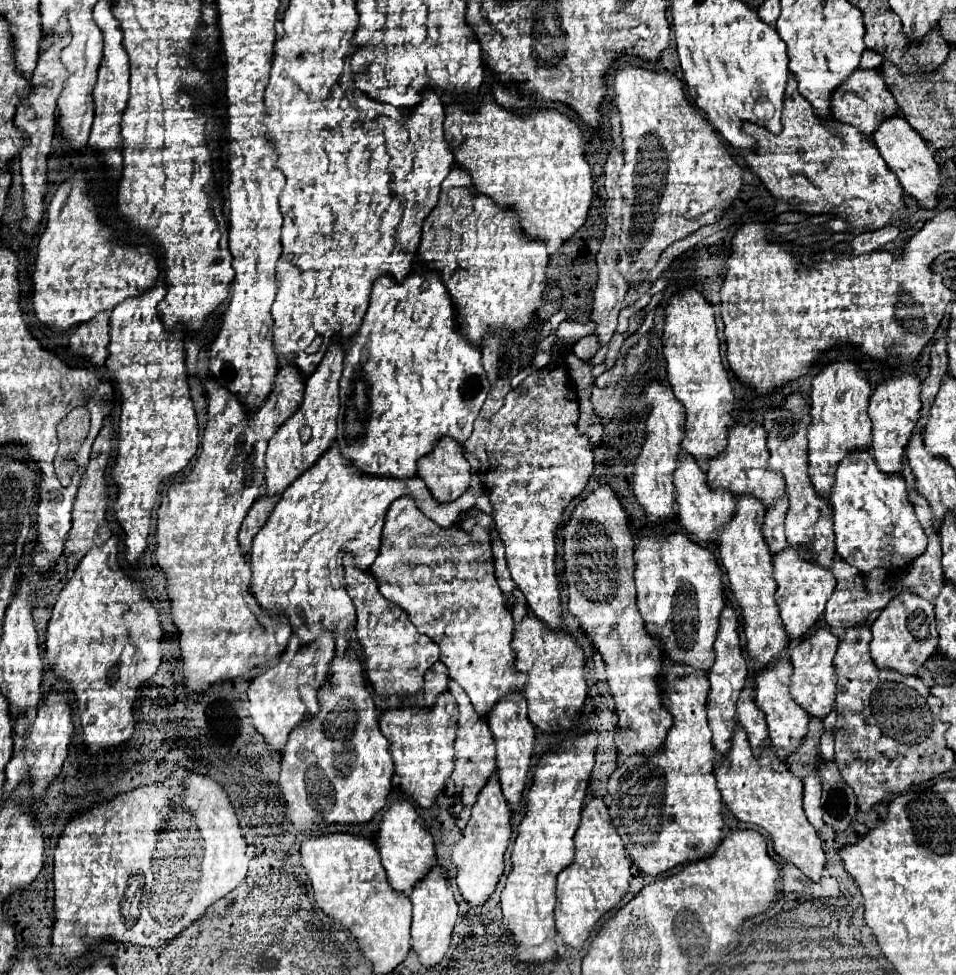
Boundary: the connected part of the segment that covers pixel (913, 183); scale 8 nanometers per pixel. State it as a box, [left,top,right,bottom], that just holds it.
[871,114,939,208]

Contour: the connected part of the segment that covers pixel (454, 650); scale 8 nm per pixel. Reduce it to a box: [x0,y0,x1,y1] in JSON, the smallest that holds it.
[371,496,527,718]

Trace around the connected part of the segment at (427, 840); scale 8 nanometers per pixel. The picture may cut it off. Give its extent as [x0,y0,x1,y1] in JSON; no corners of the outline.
[377,798,435,892]

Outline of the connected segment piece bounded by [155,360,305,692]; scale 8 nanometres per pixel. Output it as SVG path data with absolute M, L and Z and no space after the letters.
M283 360L275 380L273 380L273 388L267 396L267 400L257 408L257 410L249 410L233 392L229 392L227 388L223 388L221 384L217 384L217 380L213 380L213 376L207 376L205 378L205 392L207 392L207 426L205 426L205 432L203 432L203 442L201 442L201 450L197 454L197 464L195 468L191 470L191 474L187 476L187 480L183 482L173 482L171 488L167 490L167 496L165 500L161 502L159 510L157 510L157 552L155 552L155 560L157 564L165 570L167 574L167 596L171 598L171 614L173 614L173 622L179 630L179 644L181 644L181 658L183 658L183 674L185 674L185 684L191 692L205 692L215 680L231 680L235 676L243 676L247 674L253 666L267 666L271 662L273 656L277 656L279 652L283 652L287 648L287 642L293 634L293 628L289 624L289 618L283 616L283 614L271 614L267 612L265 608L261 608L257 604L257 600L253 598L253 594L249 592L251 588L251 564L247 562L245 554L241 552L241 546L239 546L239 540L237 540L237 534L239 534L239 528L241 528L241 522L245 518L245 512L249 510L249 506L265 494L265 450L267 450L267 442L271 440L271 436L275 434L275 430L299 408L301 400L303 400L303 374L301 370L295 366L295 364L289 364L289 360Z

